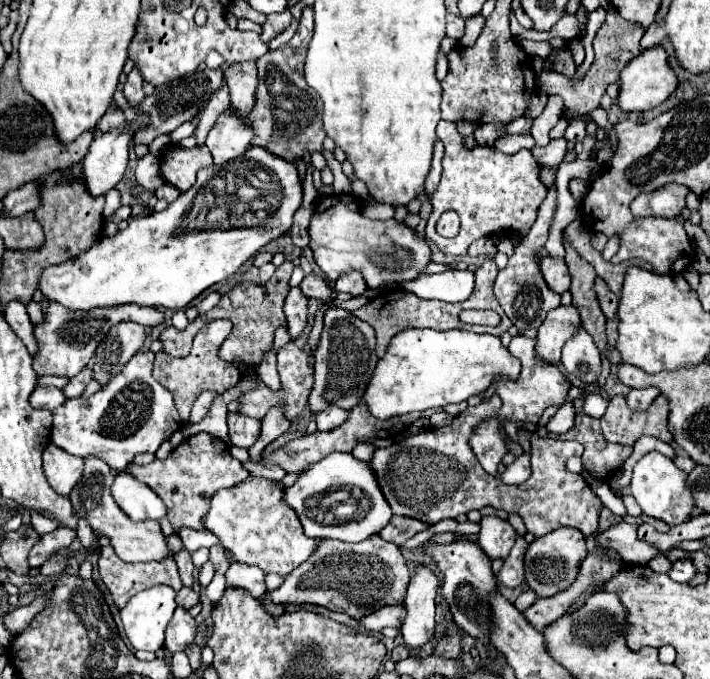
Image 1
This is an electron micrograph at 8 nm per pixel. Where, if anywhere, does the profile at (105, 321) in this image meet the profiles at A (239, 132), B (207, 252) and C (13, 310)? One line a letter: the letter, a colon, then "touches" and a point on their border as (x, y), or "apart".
A: apart
B: touches (100, 307)
C: touches (36, 342)

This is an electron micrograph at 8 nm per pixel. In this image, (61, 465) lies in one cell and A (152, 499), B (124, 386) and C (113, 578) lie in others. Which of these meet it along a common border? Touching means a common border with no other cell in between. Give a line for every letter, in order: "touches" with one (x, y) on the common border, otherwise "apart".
A: apart
B: touches (65, 451)
C: apart

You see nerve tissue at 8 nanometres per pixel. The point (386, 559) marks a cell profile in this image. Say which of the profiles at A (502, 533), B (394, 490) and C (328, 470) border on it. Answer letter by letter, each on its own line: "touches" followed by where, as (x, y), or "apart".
A: apart
B: apart
C: touches (348, 542)

